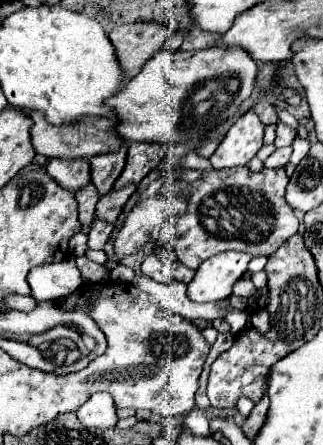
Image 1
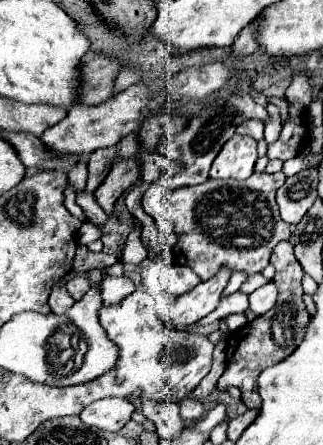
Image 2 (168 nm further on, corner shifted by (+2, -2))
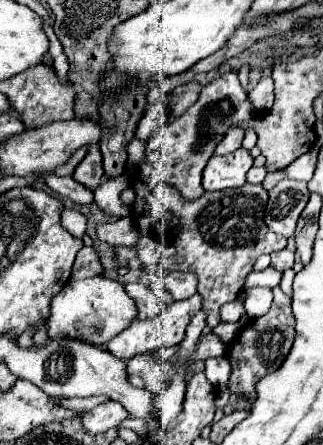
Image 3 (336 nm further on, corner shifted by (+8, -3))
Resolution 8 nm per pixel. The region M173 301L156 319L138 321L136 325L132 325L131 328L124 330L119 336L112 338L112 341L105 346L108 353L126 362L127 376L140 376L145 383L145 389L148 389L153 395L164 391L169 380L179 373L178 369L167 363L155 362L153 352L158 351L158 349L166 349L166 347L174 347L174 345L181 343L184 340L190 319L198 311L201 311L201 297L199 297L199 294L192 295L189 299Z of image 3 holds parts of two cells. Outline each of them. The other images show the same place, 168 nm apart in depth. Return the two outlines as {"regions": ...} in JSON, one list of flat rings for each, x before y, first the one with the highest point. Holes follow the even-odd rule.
{"regions":[[[196,294,192,295,189,299,173,301,156,319,138,321,136,325,132,325,131,328,124,330,119,336,112,338,112,341,105,346,108,353,121,361,128,362,128,359,132,359,132,357,155,352,158,349,166,349,166,347,174,347,174,345,181,343,184,340,190,319,198,311,201,311,201,297,199,297,199,294]],[[153,352,128,359,126,366,127,376,140,376,145,383,145,389,153,395,164,391,169,380,179,373,178,369,167,363,155,362]]]}

